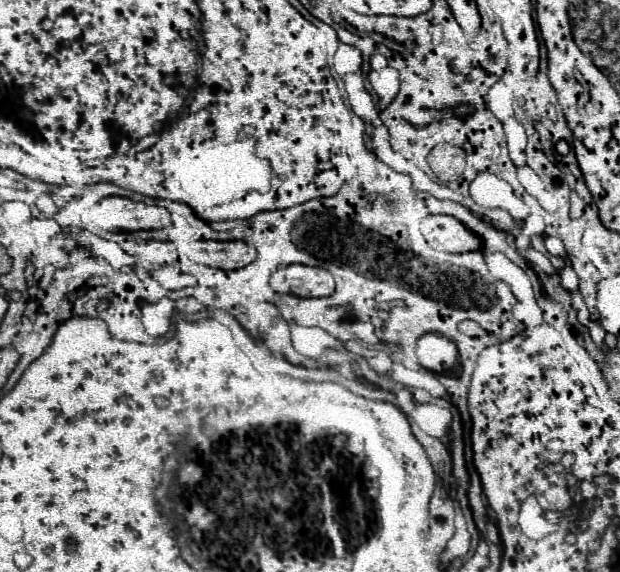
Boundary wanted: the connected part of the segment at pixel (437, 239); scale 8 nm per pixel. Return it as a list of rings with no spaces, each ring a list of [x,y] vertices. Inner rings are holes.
[[[430,215],[422,223],[422,233],[432,249],[446,253],[464,253],[482,247],[480,237],[452,215]]]

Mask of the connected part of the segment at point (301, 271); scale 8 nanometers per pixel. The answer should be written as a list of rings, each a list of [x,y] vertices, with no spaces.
[[[298,263],[278,269],[270,277],[270,283],[276,291],[292,293],[298,297],[328,297],[336,289],[334,279],[326,269]]]

